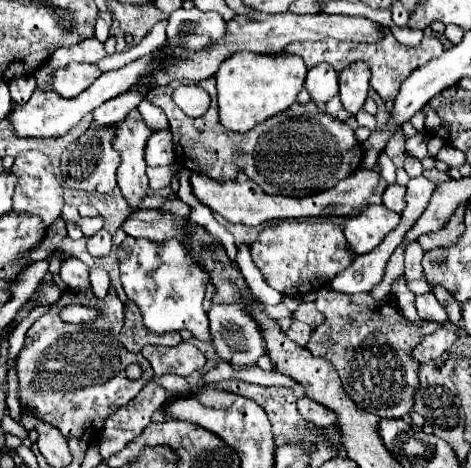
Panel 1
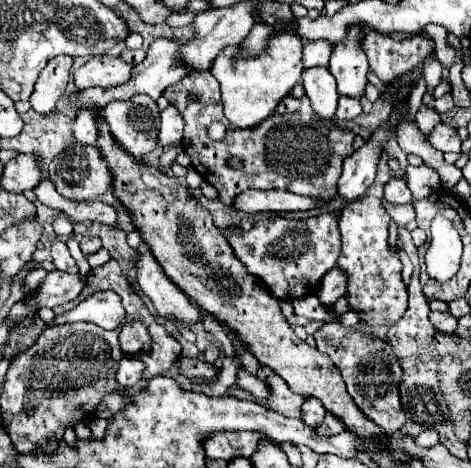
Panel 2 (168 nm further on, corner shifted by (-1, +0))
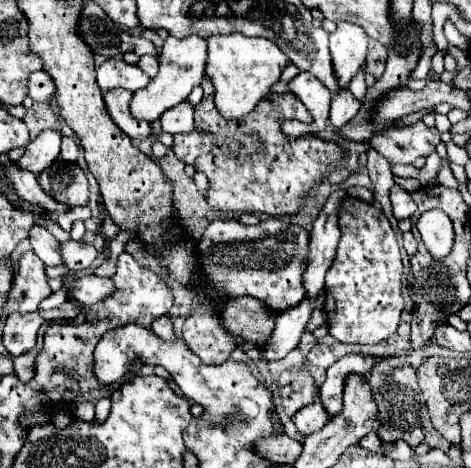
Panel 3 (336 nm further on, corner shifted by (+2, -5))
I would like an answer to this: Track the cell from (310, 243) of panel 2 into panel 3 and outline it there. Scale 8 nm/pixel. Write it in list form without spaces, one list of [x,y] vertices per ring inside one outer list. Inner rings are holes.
[[[267,218],[255,226],[245,226],[239,220],[211,222],[197,242],[199,282],[193,286],[199,292],[183,324],[185,344],[205,364],[221,364],[239,346],[239,340],[221,324],[223,302],[237,296],[253,296],[275,314],[297,306],[305,298],[301,276],[307,268],[307,246],[309,232],[287,220]]]

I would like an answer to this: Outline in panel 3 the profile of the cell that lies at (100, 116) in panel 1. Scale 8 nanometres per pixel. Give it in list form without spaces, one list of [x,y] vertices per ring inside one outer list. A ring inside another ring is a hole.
[[[63,138],[63,144],[61,144],[61,154],[59,154],[59,158],[61,160],[65,160],[65,162],[75,162],[77,160],[77,156],[79,156],[79,146],[77,146],[77,142],[73,140],[73,138]]]

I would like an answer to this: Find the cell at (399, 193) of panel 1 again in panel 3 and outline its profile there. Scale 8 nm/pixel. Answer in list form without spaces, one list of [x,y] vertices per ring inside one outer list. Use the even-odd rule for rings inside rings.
[[[393,186],[391,188],[391,204],[393,204],[393,214],[397,220],[401,218],[411,218],[413,212],[417,210],[417,204],[413,202],[411,194],[405,192],[401,186]]]

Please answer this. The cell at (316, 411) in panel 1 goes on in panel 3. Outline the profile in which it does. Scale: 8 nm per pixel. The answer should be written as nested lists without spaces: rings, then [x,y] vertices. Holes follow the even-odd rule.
[[[319,402],[311,404],[311,406],[303,406],[303,410],[299,410],[299,414],[293,414],[293,422],[297,426],[299,432],[303,434],[313,434],[319,432],[329,420],[327,410],[323,410],[323,406]]]

